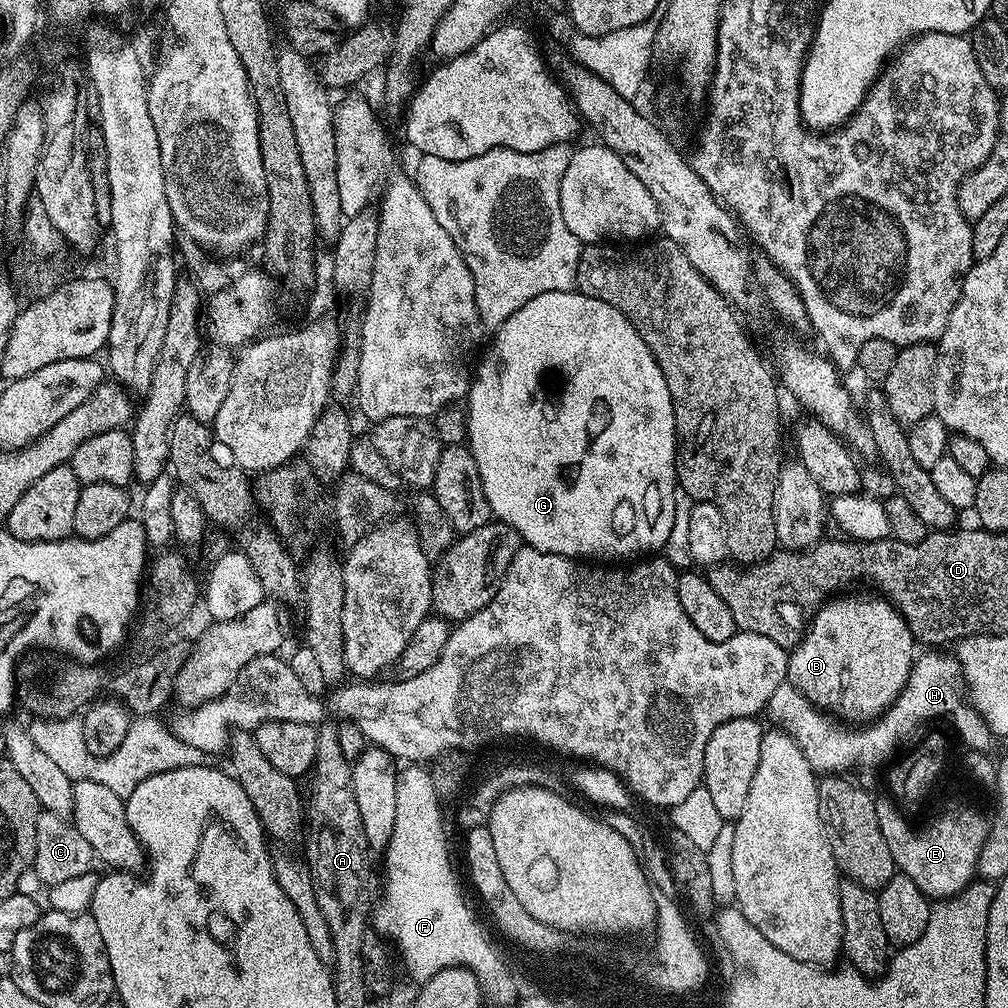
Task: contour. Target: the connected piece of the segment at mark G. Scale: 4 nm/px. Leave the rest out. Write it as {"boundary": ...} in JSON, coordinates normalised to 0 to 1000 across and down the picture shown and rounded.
{"boundary":[[[568,288],[566,290],[543,290],[542,292],[534,292],[534,296],[526,296],[526,300],[522,300],[522,304],[510,308],[510,312],[506,312],[506,315],[502,315],[502,319],[498,319],[498,323],[491,326],[490,333],[492,333],[492,345],[486,346],[481,351],[480,358],[473,365],[470,365],[470,372],[467,374],[462,394],[464,407],[464,435],[462,439],[464,445],[470,450],[470,458],[474,458],[474,470],[478,474],[478,486],[482,490],[482,498],[486,502],[489,513],[509,524],[523,543],[533,544],[539,548],[554,550],[555,552],[565,552],[568,556],[576,558],[591,558],[594,557],[594,552],[599,555],[596,557],[607,558],[610,557],[607,556],[610,552],[631,554],[636,550],[654,549],[658,545],[661,534],[665,534],[665,522],[669,522],[669,490],[673,483],[671,475],[671,416],[669,415],[669,403],[665,395],[665,387],[661,387],[661,375],[657,375],[657,367],[653,363],[649,351],[645,351],[641,339],[637,339],[633,327],[629,327],[627,320],[613,308],[609,308],[609,304],[605,304],[605,300],[597,300],[593,296]]]}

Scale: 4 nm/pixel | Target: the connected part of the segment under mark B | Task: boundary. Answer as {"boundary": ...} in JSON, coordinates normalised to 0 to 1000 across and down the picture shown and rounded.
{"boundary":[[[876,593],[870,595],[822,594],[814,599],[794,632],[793,639],[785,644],[782,653],[781,678],[787,679],[811,702],[838,716],[864,716],[883,699],[901,679],[911,636],[905,631],[903,621],[895,609]]]}

